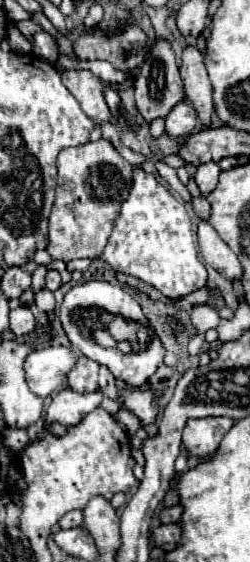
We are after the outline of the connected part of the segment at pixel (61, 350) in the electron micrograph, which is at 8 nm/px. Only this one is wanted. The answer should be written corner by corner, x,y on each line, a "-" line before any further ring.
48,347
32,351
24,361
26,383
38,397
48,397
66,379
70,367
74,367
76,353
68,347

